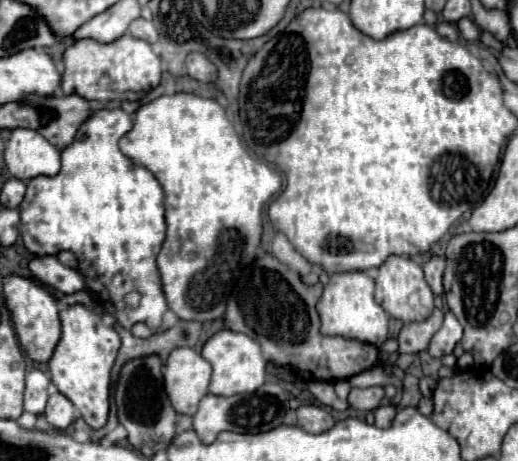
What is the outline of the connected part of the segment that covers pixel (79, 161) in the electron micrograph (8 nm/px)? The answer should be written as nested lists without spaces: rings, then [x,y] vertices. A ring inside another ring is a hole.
[[[103,108],[97,110],[91,120],[83,122],[75,136],[75,144],[65,148],[61,154],[61,172],[53,178],[37,176],[27,186],[27,198],[21,202],[21,238],[25,248],[35,256],[57,254],[69,250],[79,260],[79,272],[85,278],[87,290],[91,290],[105,314],[115,316],[115,320],[131,330],[137,322],[147,322],[153,330],[161,326],[161,318],[167,312],[167,298],[163,292],[161,276],[157,270],[157,254],[165,242],[167,222],[165,222],[165,192],[157,178],[141,166],[135,166],[119,150],[119,140],[133,128],[129,114],[121,108]],[[129,290],[141,294],[141,304],[137,310],[129,310],[123,304],[123,296]]]

